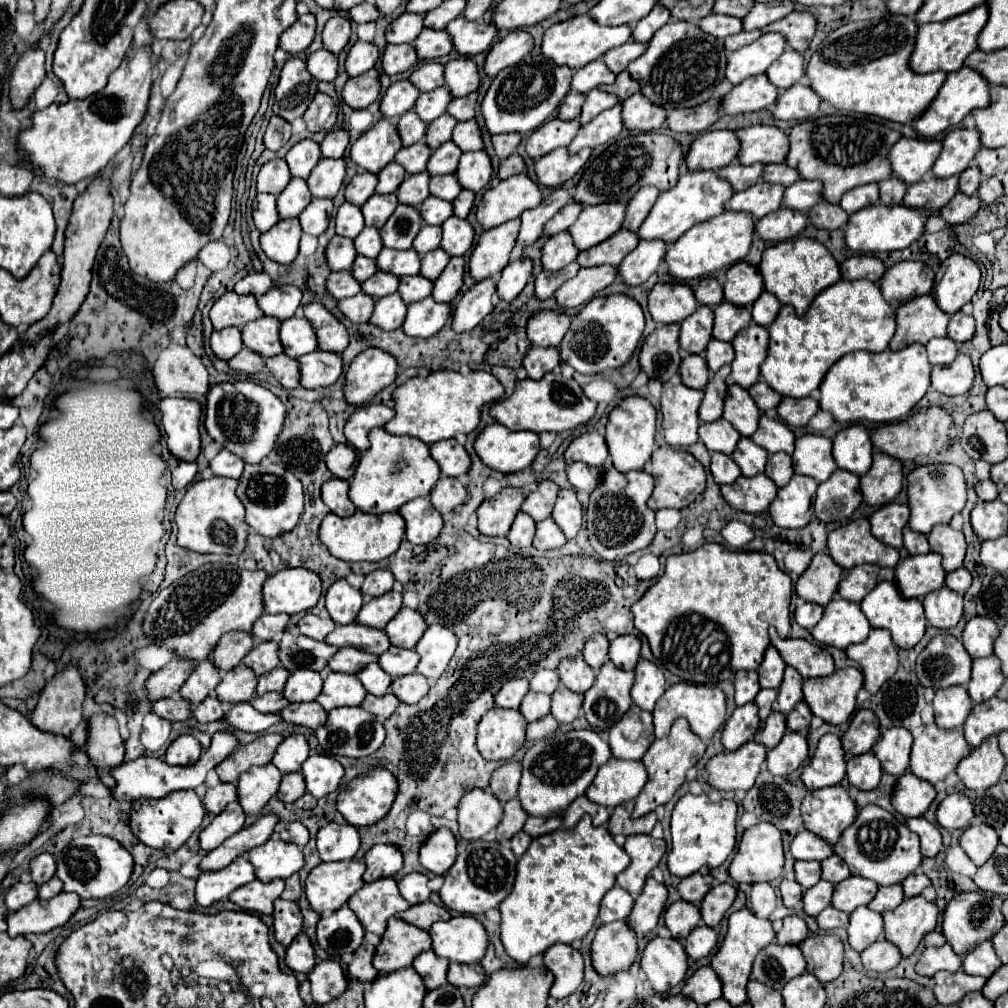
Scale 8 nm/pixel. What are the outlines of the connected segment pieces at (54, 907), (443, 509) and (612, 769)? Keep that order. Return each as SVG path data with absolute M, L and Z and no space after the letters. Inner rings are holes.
M62 892L50 900L34 900L30 906L24 906L18 912L10 912L6 916L8 934L24 936L50 932L58 926L64 926L78 908L80 908L78 894L68 892Z
M442 476L430 494L430 502L440 514L448 514L464 504L466 494L468 490L458 478Z
M610 758L604 766L600 766L586 796L592 802L598 802L612 810L618 804L636 798L644 784L646 784L646 770L642 762Z

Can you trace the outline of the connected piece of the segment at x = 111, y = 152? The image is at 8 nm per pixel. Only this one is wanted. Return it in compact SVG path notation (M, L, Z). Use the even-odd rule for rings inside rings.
M152 44L130 48L122 66L110 74L110 84L104 92L94 94L94 98L50 104L42 112L36 112L32 116L34 126L20 132L18 148L28 156L30 162L44 168L46 178L56 178L62 184L78 184L80 180L94 178L94 174L104 170L128 144L148 110L152 90L152 56Z

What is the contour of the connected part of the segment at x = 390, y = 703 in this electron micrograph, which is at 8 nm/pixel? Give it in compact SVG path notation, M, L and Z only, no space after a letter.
M388 692L388 694L380 696L380 698L368 694L368 696L364 698L364 702L362 702L362 708L364 708L364 710L370 710L370 714L378 716L380 720L386 720L386 718L398 708L398 704L400 704L400 700L398 700L392 692Z

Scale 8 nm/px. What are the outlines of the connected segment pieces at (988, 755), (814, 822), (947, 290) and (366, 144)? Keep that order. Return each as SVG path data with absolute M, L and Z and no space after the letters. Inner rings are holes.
M990 736L978 748L974 748L968 758L958 764L956 774L962 778L966 788L982 792L1000 780L1004 766L1006 758L998 750L998 738Z
M830 786L808 792L800 806L804 826L820 838L836 844L838 836L850 826L858 814L856 802L842 786Z
M952 254L944 264L946 272L934 288L934 298L940 310L954 314L976 294L980 284L980 268L974 260L962 254Z
M382 118L352 144L350 158L366 172L378 174L388 162L394 160L400 148L402 140L396 126Z

